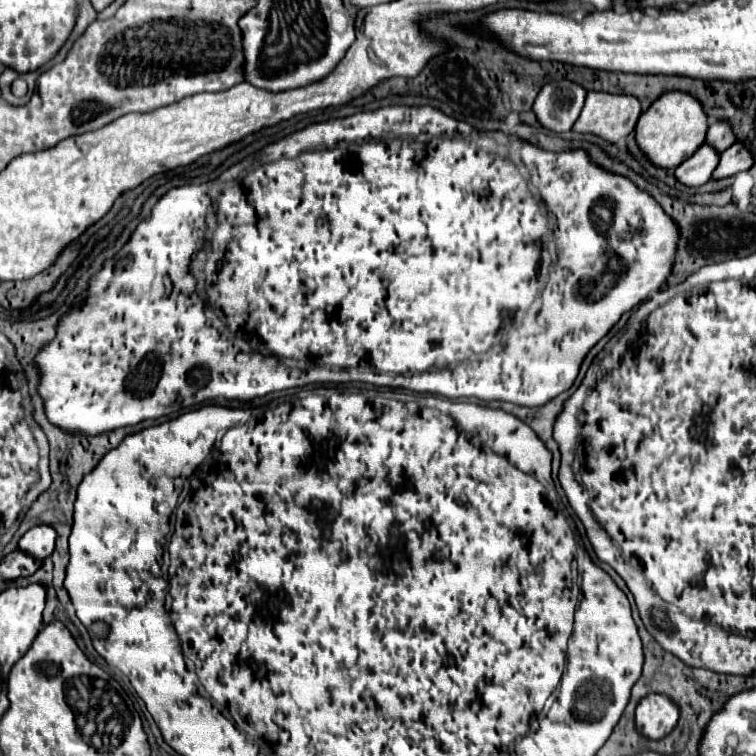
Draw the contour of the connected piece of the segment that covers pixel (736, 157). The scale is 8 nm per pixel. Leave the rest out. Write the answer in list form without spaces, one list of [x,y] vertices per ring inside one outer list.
[[[734,142],[726,152],[720,154],[720,164],[716,166],[712,178],[728,178],[754,164],[754,154],[742,142]]]

